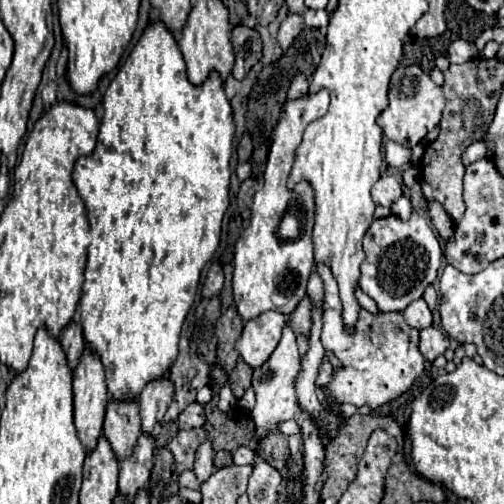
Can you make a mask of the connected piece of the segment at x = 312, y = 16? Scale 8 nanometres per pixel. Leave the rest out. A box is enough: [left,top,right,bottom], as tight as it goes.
[305,9,329,31]

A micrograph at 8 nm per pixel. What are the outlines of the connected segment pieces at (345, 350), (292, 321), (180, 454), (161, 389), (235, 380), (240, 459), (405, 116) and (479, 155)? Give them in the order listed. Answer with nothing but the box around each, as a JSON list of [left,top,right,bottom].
[[317,265,423,409],[289,295,313,337],[169,429,207,473],[139,377,175,433],[229,359,253,397],[233,446,255,465],[377,65,445,147],[461,141,487,167]]

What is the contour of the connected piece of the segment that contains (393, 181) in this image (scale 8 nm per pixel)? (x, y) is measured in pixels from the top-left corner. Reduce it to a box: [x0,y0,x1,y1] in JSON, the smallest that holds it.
[371,173,403,207]

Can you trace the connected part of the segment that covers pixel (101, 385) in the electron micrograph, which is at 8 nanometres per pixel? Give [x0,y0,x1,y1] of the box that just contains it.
[73,345,109,451]

